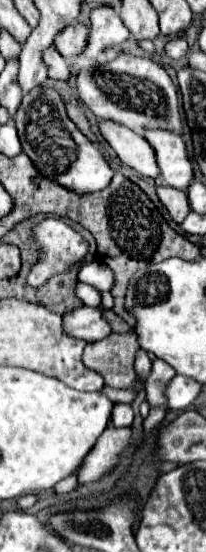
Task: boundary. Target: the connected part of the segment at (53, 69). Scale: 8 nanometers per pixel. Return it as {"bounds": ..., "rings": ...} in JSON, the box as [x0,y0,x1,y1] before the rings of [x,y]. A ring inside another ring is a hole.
{"bounds":[41,47,69,81],"rings":[[[47,47],[41,53],[41,59],[47,65],[47,73],[51,79],[59,79],[59,81],[67,81],[69,79],[69,65],[65,63],[65,59],[57,53],[57,49]]]}

